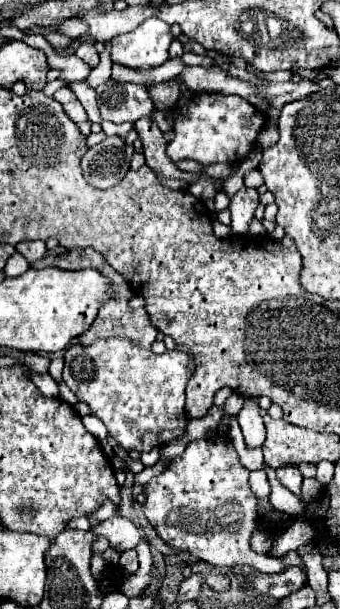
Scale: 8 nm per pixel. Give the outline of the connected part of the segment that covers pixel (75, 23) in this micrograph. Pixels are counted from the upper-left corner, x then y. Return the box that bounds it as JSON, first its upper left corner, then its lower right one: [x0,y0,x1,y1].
[50,18,88,39]

